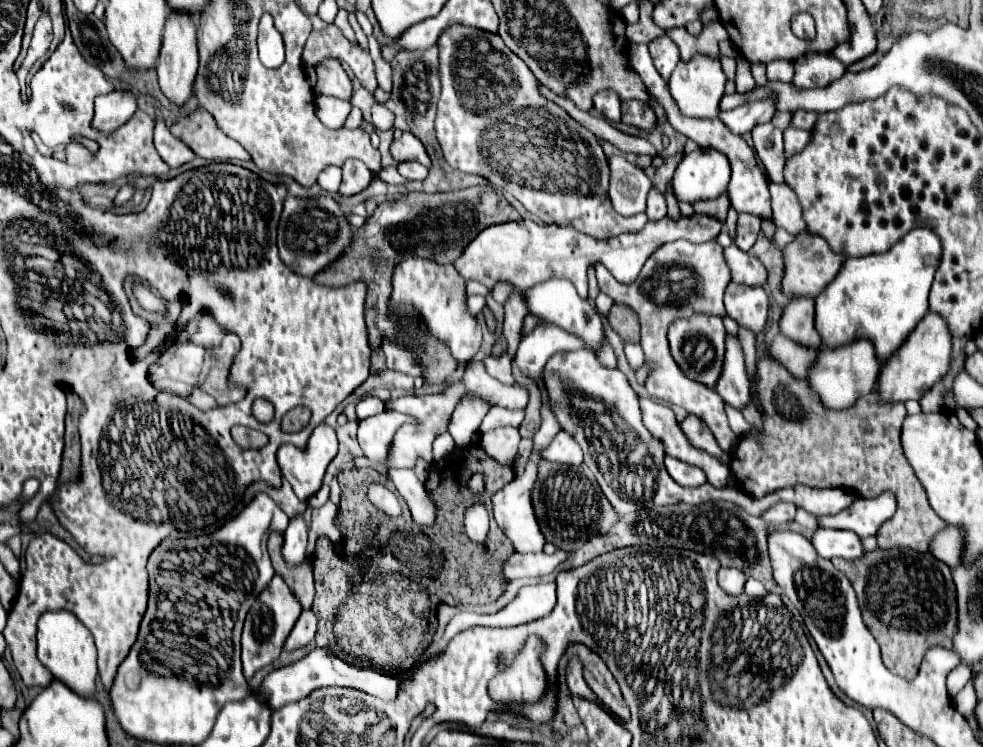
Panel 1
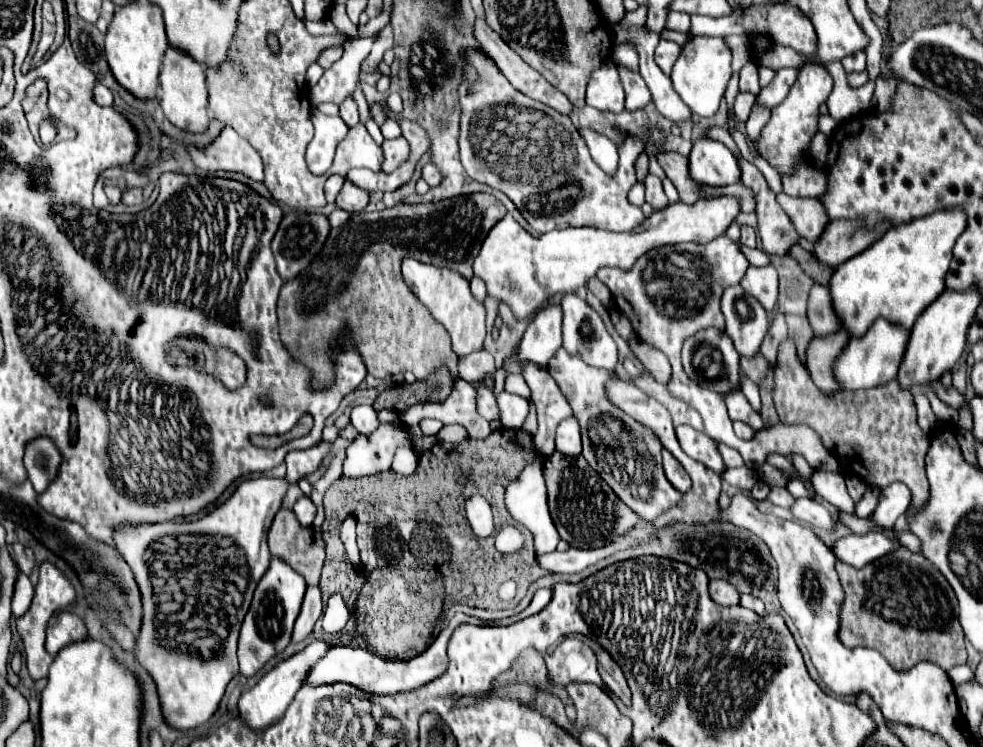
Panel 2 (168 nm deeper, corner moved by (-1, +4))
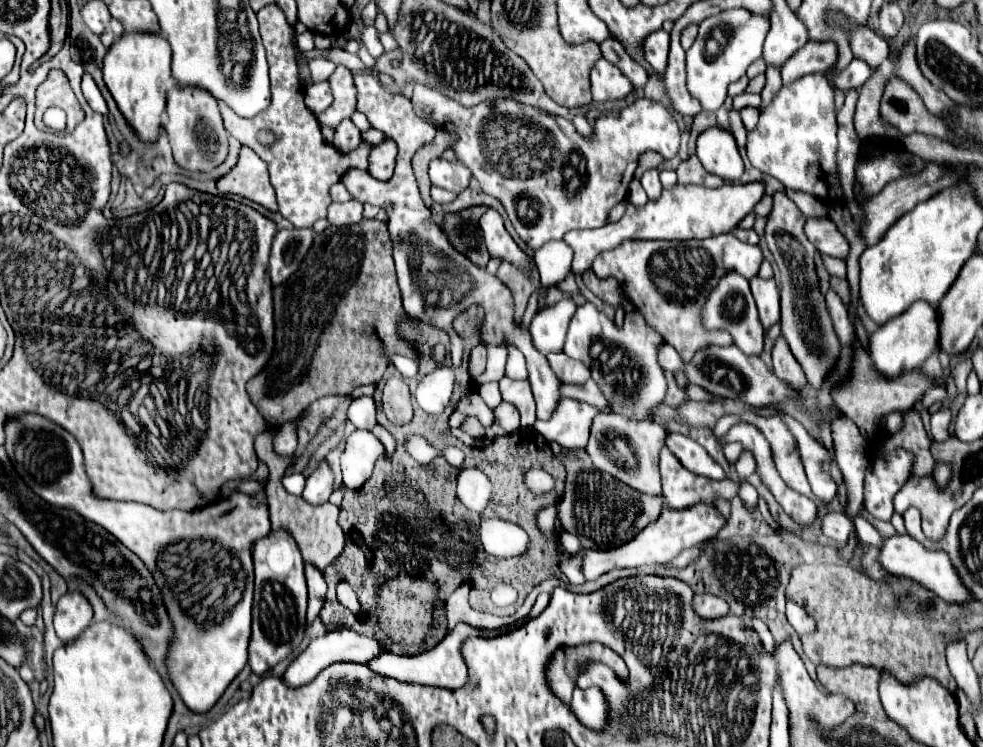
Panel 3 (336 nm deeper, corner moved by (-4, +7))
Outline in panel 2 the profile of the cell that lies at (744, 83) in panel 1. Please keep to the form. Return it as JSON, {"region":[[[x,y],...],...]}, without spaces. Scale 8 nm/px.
{"region":[[[739,93],[737,99],[735,99],[735,117],[745,123],[749,113],[751,113],[751,107],[755,103],[755,97],[751,93]]]}

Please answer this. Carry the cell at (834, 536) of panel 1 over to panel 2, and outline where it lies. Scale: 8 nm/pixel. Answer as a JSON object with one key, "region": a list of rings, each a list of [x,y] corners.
{"region":[[[869,533],[869,535],[849,535],[837,541],[835,555],[839,561],[845,561],[857,569],[865,567],[867,563],[873,563],[885,555],[891,555],[899,549],[899,543],[889,539],[883,533]]]}

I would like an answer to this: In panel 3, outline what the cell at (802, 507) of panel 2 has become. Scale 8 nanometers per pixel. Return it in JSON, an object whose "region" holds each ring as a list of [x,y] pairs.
{"region":[[[828,510],[822,518],[820,518],[820,528],[824,532],[824,536],[836,540],[836,542],[846,542],[850,532],[852,532],[852,522],[846,514],[840,512],[832,512]]]}

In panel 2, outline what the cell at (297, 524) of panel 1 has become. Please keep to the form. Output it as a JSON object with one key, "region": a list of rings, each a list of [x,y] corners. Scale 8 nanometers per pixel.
{"region":[[[303,495],[303,497],[297,499],[297,503],[293,507],[293,513],[297,515],[297,519],[299,519],[301,525],[311,525],[313,519],[315,519],[315,515],[317,515],[317,507],[315,507],[315,503],[309,497]]]}

